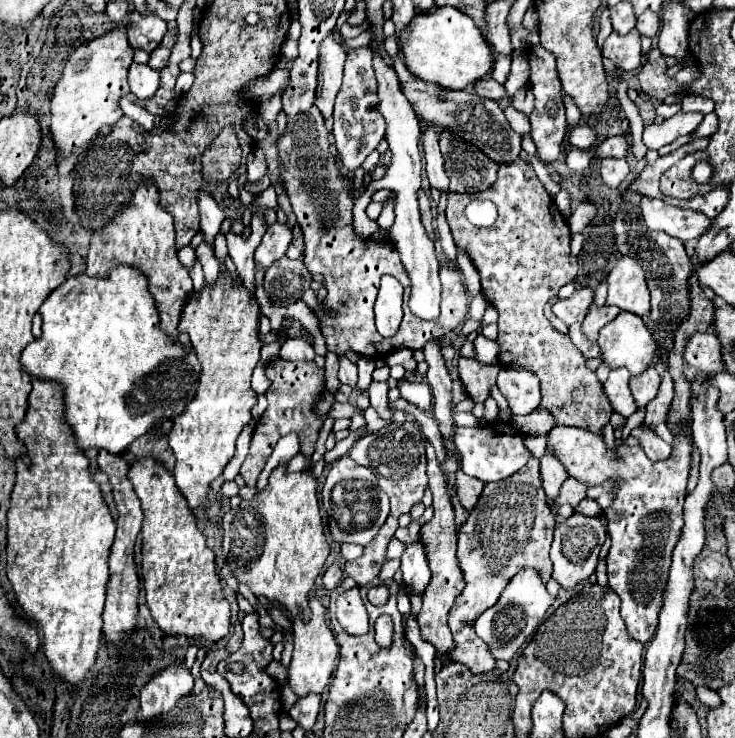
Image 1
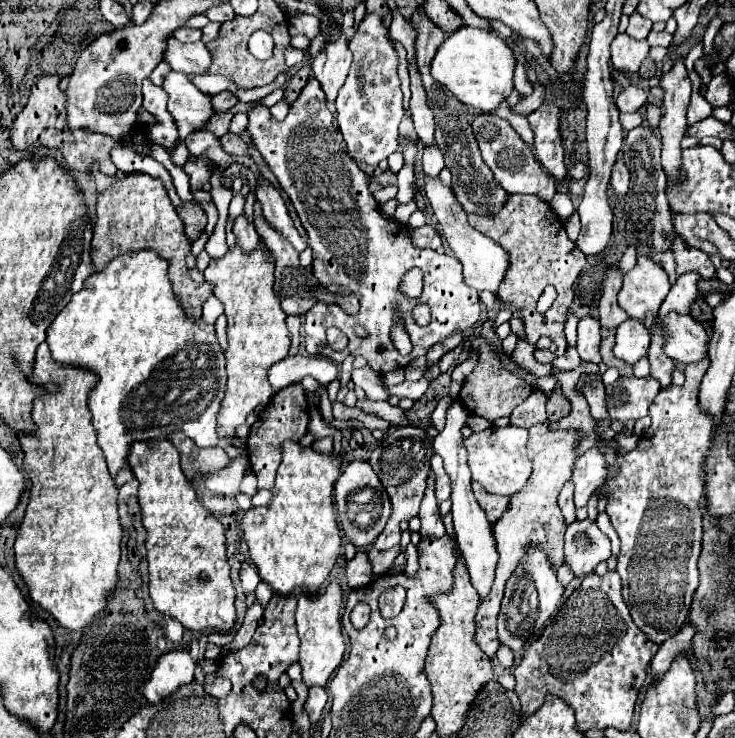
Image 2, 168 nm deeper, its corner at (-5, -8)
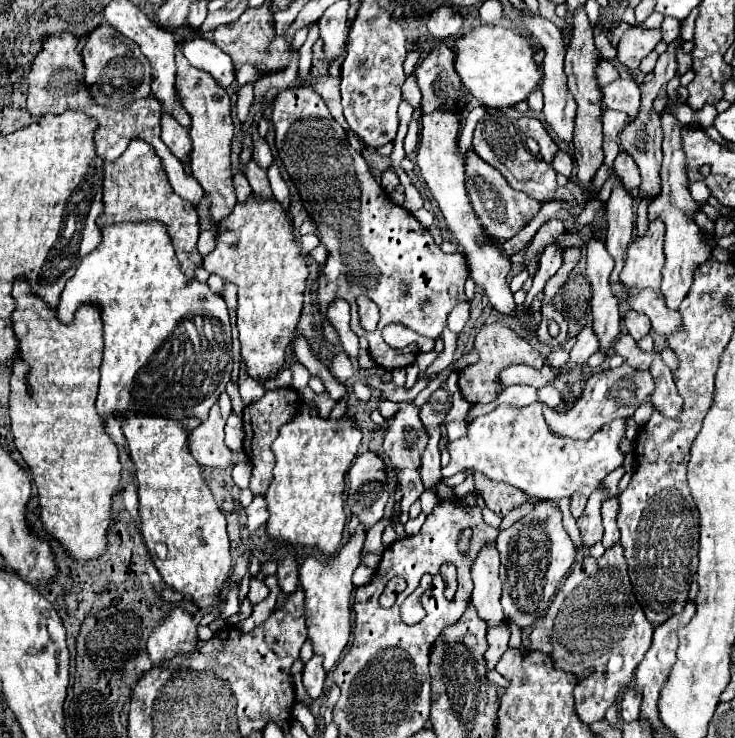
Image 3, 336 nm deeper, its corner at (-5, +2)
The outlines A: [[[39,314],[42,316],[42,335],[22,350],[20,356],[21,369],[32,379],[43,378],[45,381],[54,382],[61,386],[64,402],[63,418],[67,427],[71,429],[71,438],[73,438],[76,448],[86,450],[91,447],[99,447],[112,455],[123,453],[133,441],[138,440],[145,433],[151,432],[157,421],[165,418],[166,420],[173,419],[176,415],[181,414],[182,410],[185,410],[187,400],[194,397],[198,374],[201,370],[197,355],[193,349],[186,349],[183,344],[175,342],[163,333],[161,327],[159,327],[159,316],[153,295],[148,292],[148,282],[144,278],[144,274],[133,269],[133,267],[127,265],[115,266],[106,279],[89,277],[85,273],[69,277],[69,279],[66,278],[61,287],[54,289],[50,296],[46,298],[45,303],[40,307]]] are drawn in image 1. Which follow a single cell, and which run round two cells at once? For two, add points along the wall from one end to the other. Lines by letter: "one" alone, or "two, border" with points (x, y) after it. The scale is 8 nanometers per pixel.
A: one

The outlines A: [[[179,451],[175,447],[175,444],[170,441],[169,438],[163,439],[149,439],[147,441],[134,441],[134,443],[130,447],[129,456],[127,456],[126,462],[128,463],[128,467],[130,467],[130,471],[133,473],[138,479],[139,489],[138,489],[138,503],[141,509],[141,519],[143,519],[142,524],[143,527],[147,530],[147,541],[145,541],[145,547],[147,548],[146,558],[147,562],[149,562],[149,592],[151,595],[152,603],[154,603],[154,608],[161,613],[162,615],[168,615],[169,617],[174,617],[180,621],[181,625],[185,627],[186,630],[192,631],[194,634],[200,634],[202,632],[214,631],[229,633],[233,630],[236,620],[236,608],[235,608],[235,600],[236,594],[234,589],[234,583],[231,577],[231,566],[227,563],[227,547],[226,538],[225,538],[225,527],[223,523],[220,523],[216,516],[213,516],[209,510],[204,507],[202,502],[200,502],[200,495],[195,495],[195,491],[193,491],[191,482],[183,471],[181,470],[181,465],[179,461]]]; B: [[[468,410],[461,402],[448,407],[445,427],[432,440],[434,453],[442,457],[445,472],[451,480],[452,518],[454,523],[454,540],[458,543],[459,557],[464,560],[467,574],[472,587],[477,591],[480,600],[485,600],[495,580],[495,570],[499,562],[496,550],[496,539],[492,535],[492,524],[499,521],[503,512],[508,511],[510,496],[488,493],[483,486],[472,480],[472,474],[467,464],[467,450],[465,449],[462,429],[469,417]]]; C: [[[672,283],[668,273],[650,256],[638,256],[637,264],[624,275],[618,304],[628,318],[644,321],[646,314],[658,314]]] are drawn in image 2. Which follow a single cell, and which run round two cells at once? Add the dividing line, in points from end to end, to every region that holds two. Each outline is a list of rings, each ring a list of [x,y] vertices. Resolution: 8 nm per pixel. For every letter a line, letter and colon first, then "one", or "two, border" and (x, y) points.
A: one
B: two, border (473, 481), (471, 483), (472, 493), (484, 511), (486, 518), (492, 523)
C: one

